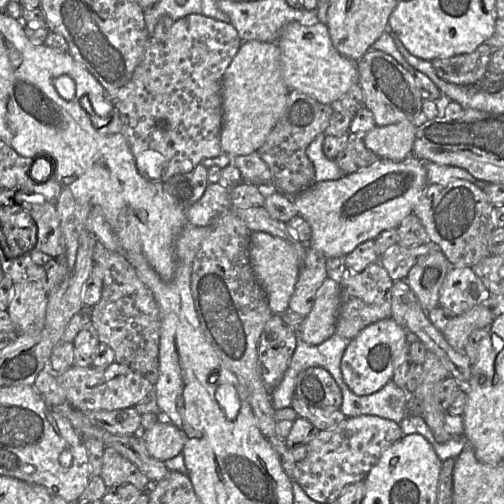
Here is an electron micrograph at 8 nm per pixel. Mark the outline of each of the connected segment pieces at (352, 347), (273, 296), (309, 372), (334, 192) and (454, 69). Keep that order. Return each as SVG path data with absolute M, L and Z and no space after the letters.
M392 317L370 324L349 343L343 354L341 372L344 382L358 396L377 392L392 380L395 363L402 353L407 353L409 345L406 330Z
M262 231L251 233L249 260L257 281L266 293L273 314L282 315L289 308L299 277L299 260L294 248L285 240Z
M309 367L298 374L294 396L317 408L340 409L343 400L335 379L322 367Z
M414 155L400 162L380 159L371 166L339 180L318 182L293 198L298 215L302 216L311 227L310 244L323 253L326 258L345 257L359 244L374 240L381 232L397 229L400 223L418 204L425 188L429 185L425 163Z
M486 43L474 52L432 61L436 74L442 80L455 85L473 85L480 81L491 60L493 49Z

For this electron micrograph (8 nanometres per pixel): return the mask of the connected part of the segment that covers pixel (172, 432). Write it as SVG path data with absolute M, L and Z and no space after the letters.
M162 411L150 429L142 430L142 436L148 452L156 459L165 462L182 453L184 433L174 424L166 420Z

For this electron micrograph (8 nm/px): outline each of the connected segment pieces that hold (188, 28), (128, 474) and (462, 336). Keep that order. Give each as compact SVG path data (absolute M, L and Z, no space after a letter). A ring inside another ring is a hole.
M190 14L174 21L164 42L152 41L150 37L131 79L115 93L107 94L109 108L118 114L138 170L144 177L165 183L177 174L192 171L204 159L217 157L223 152L221 82L240 45L238 32L230 22Z
M110 447L104 451L101 477L108 488L133 484L142 492L148 492L153 485L135 464Z
M477 305L461 315L454 316L441 333L453 348L462 352L471 333L479 328L490 326L495 318L490 307Z

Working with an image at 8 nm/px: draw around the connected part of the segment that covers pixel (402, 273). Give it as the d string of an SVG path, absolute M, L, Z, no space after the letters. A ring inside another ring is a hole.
M432 241L415 247L404 247L397 243L390 247L378 262L387 270L392 280L405 280L410 269L421 257L438 249L440 247Z

